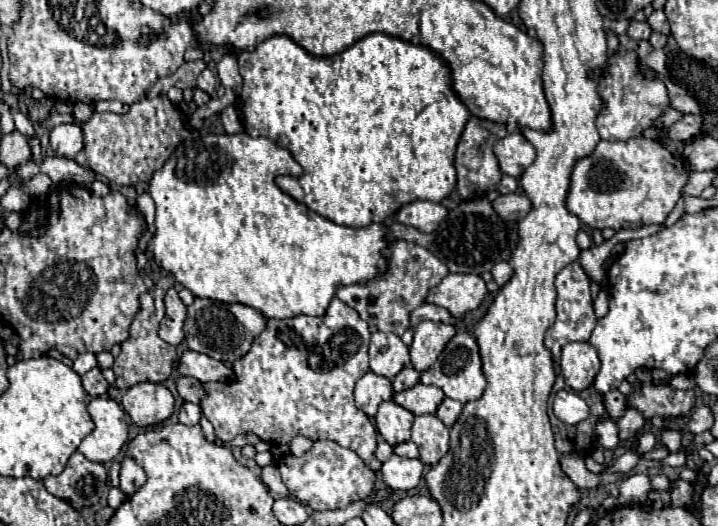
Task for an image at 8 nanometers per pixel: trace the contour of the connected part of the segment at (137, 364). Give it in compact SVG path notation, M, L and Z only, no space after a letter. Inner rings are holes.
M165 276L155 284L153 290L149 290L141 296L141 310L137 312L137 316L131 324L131 330L129 330L129 338L121 344L121 354L115 358L115 364L113 364L113 372L117 376L117 380L113 384L115 388L127 390L141 382L165 382L165 378L173 372L175 362L177 362L177 348L163 342L157 334L161 316L165 312L163 300L165 300L167 290L173 286L173 282L175 282L173 276Z

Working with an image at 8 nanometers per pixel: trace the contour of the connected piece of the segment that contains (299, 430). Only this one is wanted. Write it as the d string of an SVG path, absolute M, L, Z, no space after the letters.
M333 298L327 312L317 318L295 316L287 320L269 320L261 336L255 338L249 354L233 362L233 380L205 384L207 396L201 400L201 410L215 426L215 436L225 444L239 434L257 434L263 440L275 444L289 444L297 434L313 442L333 440L345 448L355 450L373 472L379 472L381 462L375 458L377 430L367 414L353 402L355 382L369 372L369 336L367 322L361 322L359 314L345 306L339 298Z

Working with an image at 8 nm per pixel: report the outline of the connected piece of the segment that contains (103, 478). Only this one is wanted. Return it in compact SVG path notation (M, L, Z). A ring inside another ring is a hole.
M79 452L71 454L59 476L47 476L43 484L49 494L69 500L69 504L77 510L99 504L99 500L109 492L105 466L87 460Z

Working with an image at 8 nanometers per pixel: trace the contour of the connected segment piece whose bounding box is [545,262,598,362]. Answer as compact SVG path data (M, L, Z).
M573 262L561 270L561 274L555 280L555 288L557 288L557 320L545 334L545 346L551 350L553 360L557 362L561 358L561 348L569 342L590 338L598 320L591 304L590 280L579 266L579 262Z

